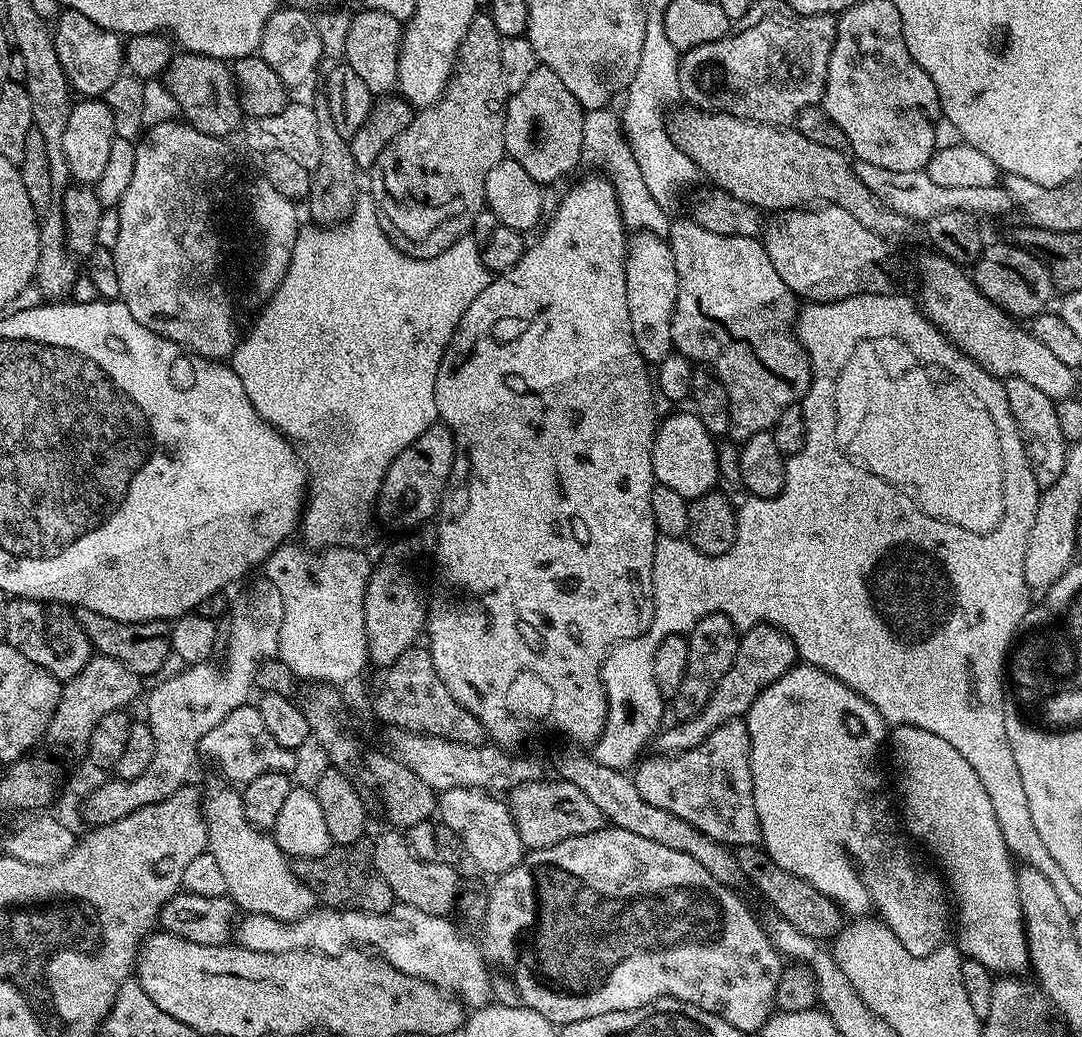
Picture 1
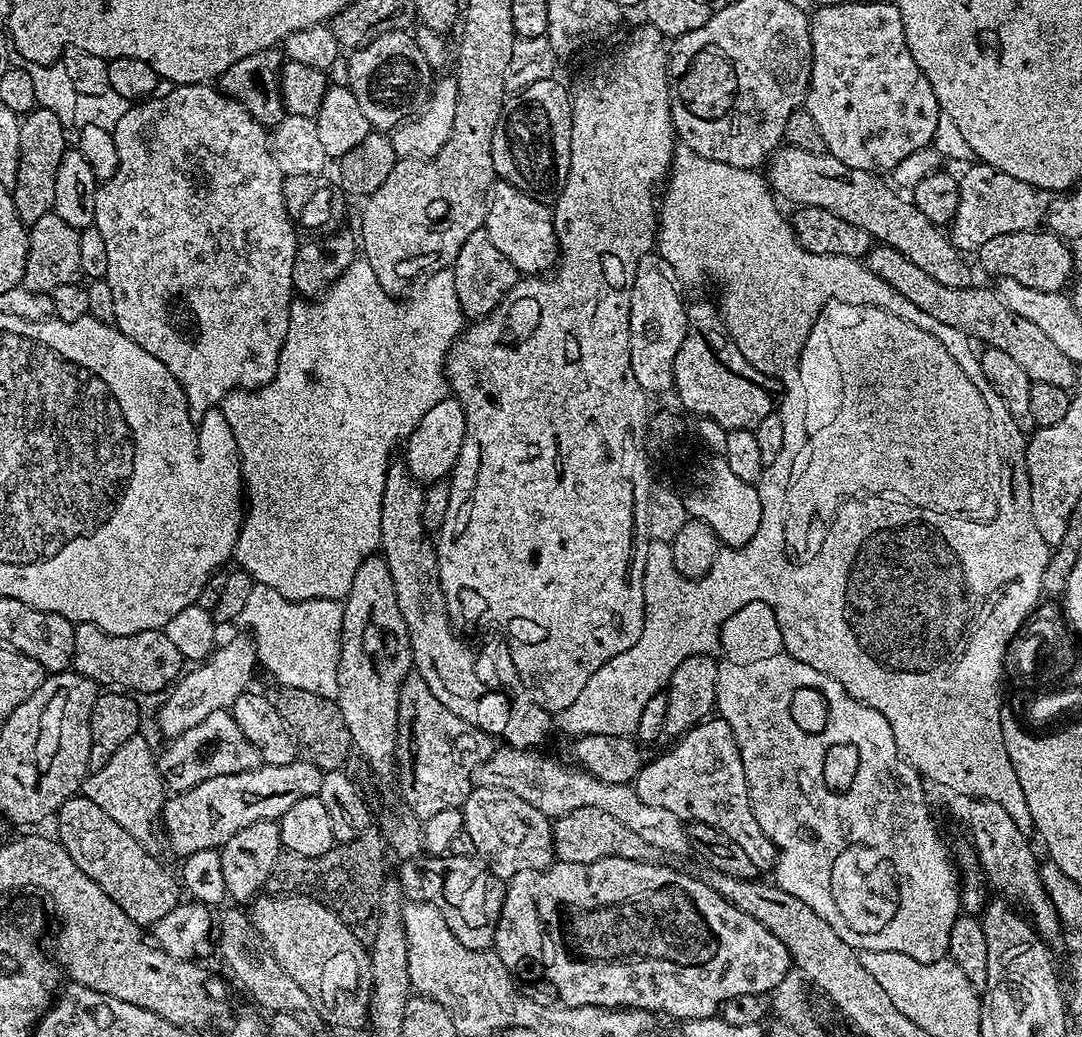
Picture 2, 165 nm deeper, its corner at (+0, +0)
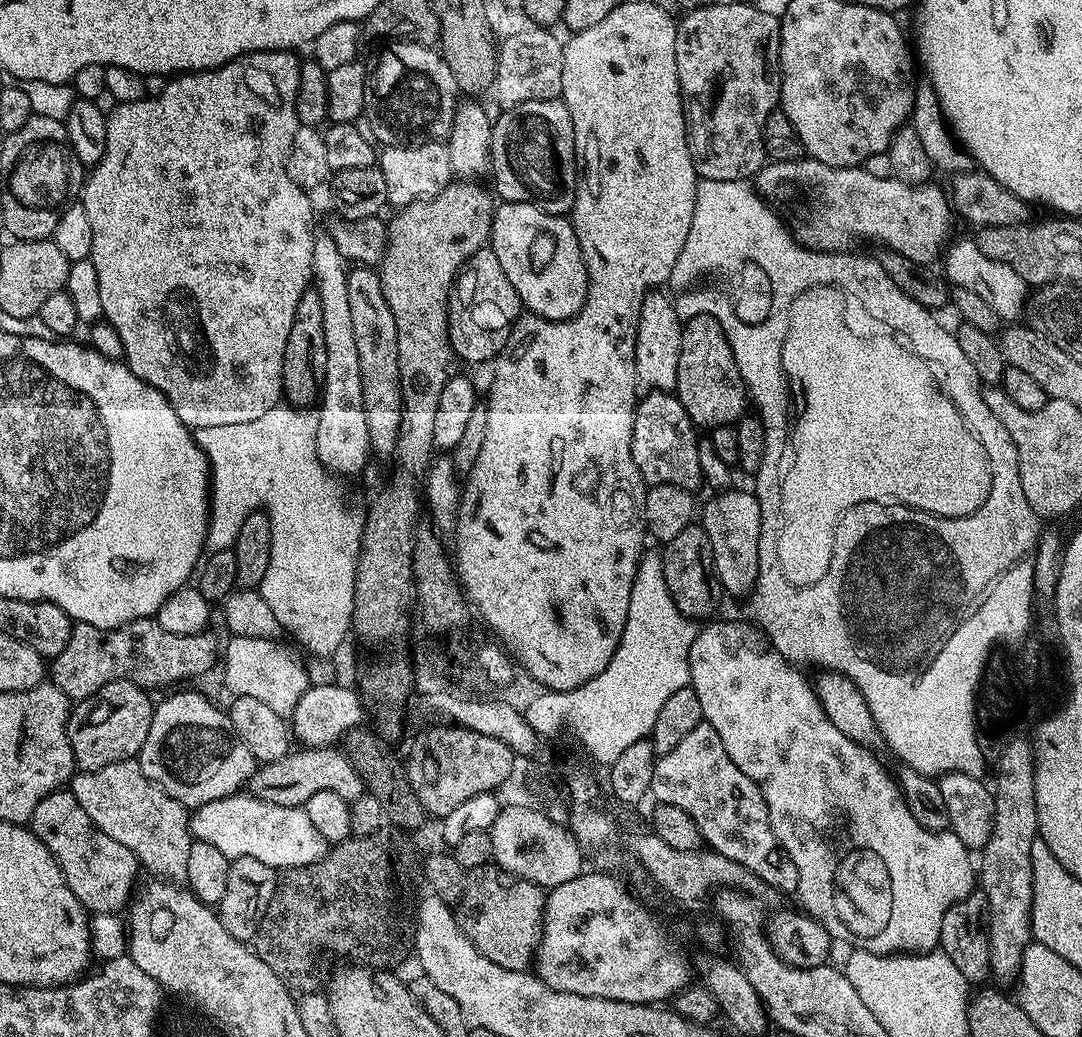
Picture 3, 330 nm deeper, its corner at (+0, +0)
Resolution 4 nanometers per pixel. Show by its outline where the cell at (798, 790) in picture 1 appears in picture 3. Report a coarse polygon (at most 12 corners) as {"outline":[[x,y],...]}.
{"outline":[[708,622],[690,686],[762,790],[799,907],[933,951],[978,884],[759,627]]}

